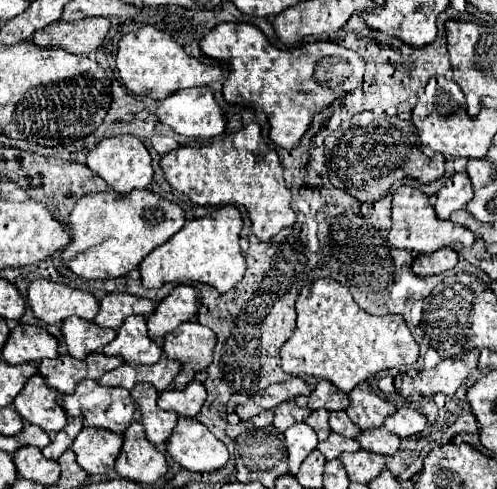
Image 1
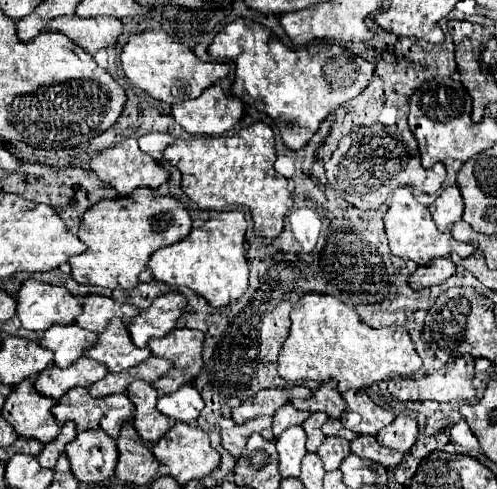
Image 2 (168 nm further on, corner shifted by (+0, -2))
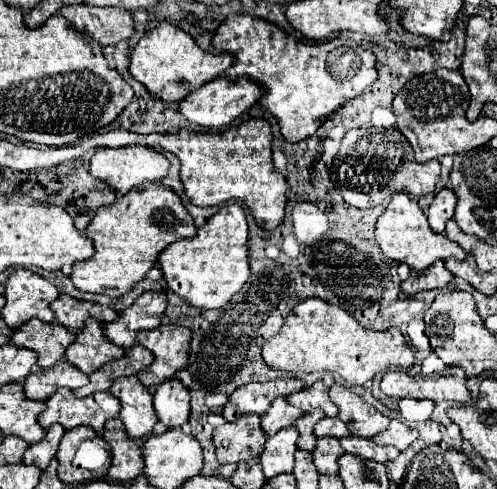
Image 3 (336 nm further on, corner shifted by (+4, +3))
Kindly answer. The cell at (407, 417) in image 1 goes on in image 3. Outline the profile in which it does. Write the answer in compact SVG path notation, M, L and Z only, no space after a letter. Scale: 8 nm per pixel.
M391 419L391 425L387 427L387 431L379 433L373 437L373 441L377 445L393 445L399 451L405 451L415 439L419 437L419 433L415 429L409 429L403 421L399 419Z

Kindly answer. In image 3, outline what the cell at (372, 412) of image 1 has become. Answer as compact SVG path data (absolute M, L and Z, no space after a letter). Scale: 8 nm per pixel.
M335 383L329 391L331 401L339 407L339 419L349 427L355 437L375 437L383 429L387 429L389 419L381 415L377 409L367 405L359 395L351 393L347 387Z

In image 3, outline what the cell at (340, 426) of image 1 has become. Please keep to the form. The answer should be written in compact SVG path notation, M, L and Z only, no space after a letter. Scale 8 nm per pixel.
M325 417L315 425L315 435L317 437L347 437L347 425L343 425L343 421L339 421L339 417Z

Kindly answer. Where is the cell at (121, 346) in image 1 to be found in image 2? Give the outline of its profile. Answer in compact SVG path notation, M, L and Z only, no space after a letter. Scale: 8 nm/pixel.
M113 318L109 326L99 334L97 344L89 348L85 356L107 364L109 372L121 372L147 360L151 356L151 350L137 348L131 342L127 324L121 318Z

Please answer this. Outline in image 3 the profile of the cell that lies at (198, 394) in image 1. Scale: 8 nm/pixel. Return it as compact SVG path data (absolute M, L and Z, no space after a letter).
M167 379L153 395L153 407L159 421L169 427L181 427L189 419L189 389L179 379Z

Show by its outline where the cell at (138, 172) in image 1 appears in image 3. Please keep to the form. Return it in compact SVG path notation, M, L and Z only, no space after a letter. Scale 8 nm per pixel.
M127 145L127 147L119 147L119 149L99 149L89 165L89 173L101 181L105 181L107 185L111 185L115 189L115 193L121 197L125 193L131 191L131 187L153 181L159 183L169 171L169 161L165 155L161 155L155 149L143 147L143 145Z

